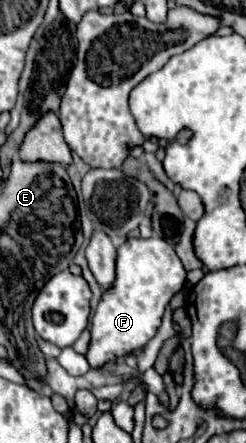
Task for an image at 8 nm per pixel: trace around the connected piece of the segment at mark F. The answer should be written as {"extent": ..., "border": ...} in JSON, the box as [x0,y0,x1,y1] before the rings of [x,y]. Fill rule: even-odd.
{"extent":[86,238,186,368],"border":[[[130,238],[118,246],[116,260],[116,282],[110,290],[104,292],[94,318],[92,318],[92,340],[86,360],[92,368],[98,368],[106,362],[124,358],[126,354],[142,348],[156,330],[160,328],[162,314],[170,298],[182,290],[186,282],[186,270],[182,268],[180,258],[174,248],[160,238]]]}

